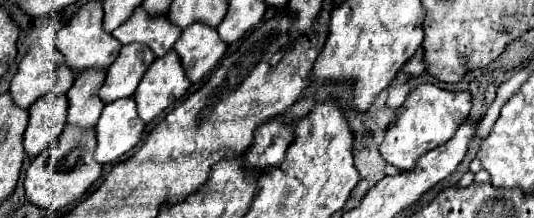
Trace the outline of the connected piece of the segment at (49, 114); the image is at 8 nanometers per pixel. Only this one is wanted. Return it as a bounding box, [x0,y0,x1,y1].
[23,96,65,158]

